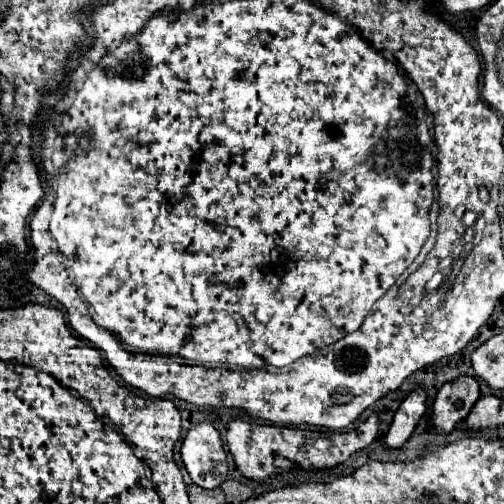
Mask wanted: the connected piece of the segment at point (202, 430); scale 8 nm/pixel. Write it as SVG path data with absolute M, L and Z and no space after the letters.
M210 422L194 424L182 440L180 458L200 488L212 490L228 478L228 462L222 438Z

